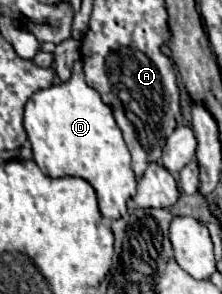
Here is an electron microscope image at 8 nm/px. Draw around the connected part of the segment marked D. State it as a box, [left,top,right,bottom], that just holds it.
[24,62,136,220]

